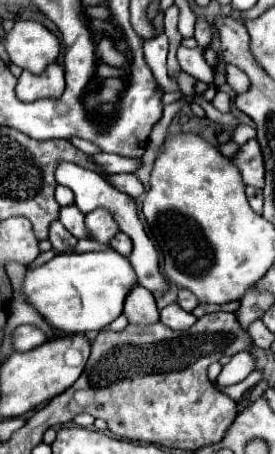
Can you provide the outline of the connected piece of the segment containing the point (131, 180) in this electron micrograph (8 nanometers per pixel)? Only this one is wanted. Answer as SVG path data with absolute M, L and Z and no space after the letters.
M132 173L112 175L110 183L112 183L118 191L122 191L122 193L134 197L134 199L138 199L140 195L144 195L144 185L142 185L142 181L140 181L136 175L132 175Z

